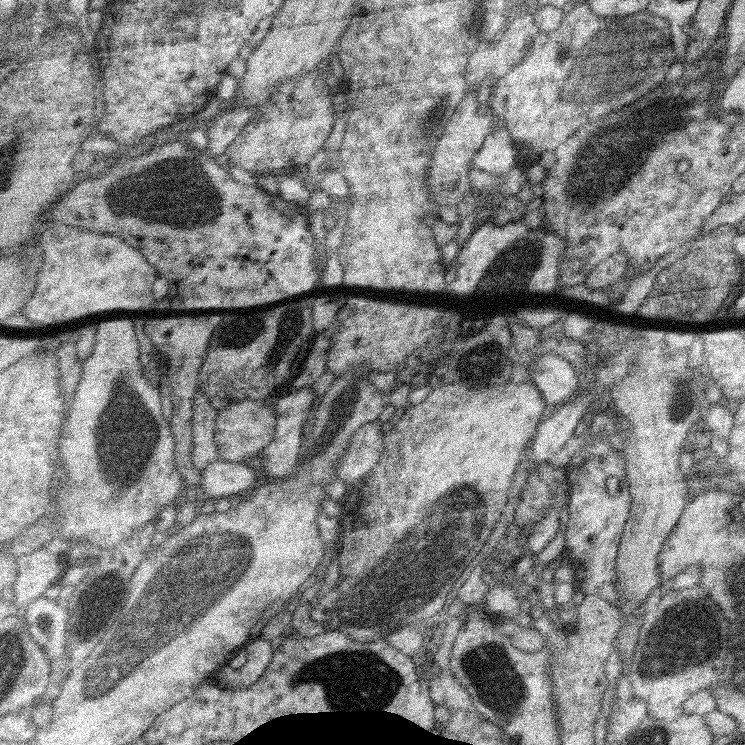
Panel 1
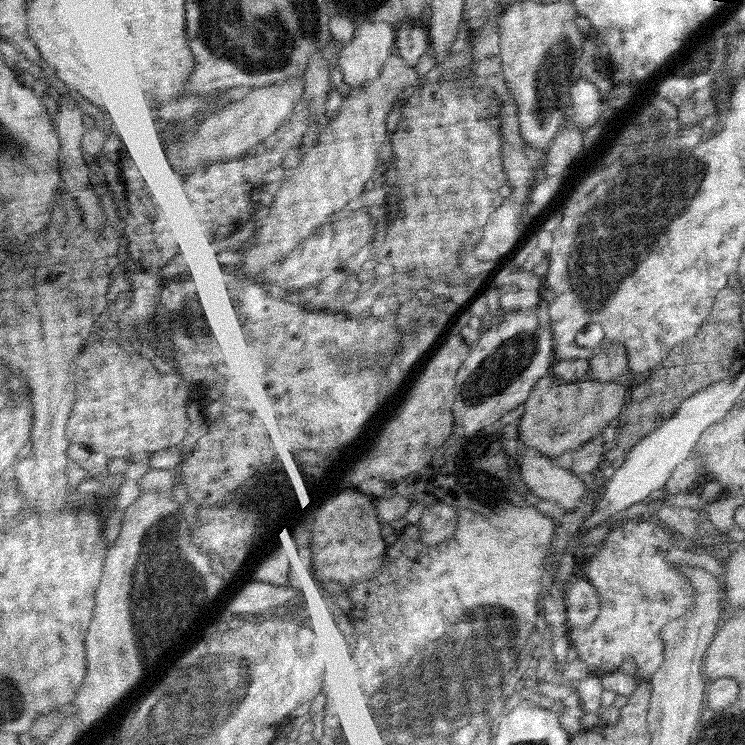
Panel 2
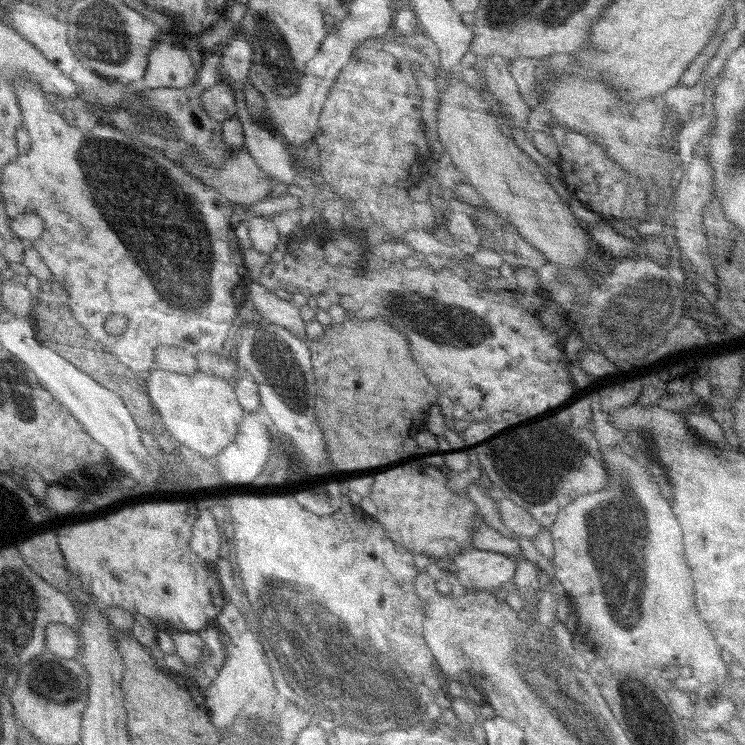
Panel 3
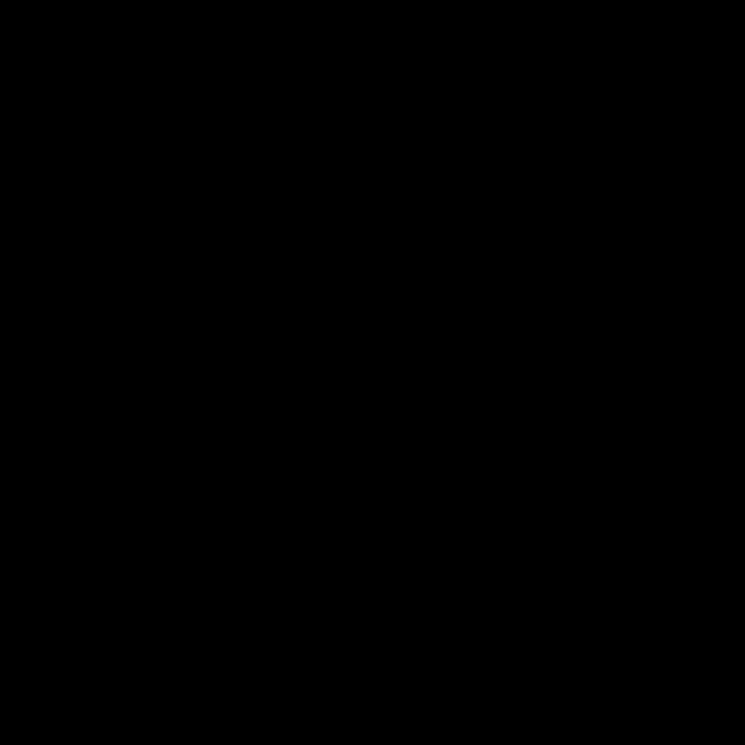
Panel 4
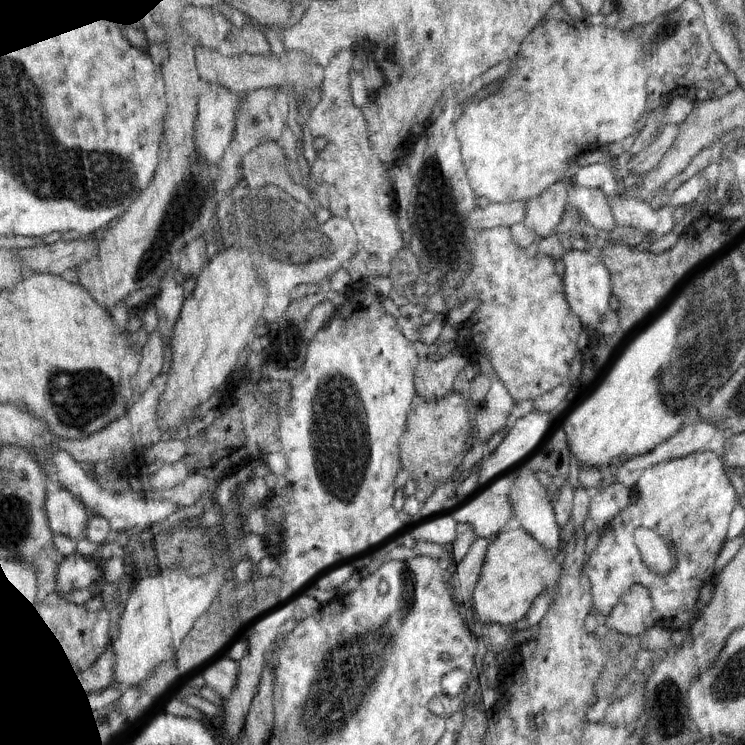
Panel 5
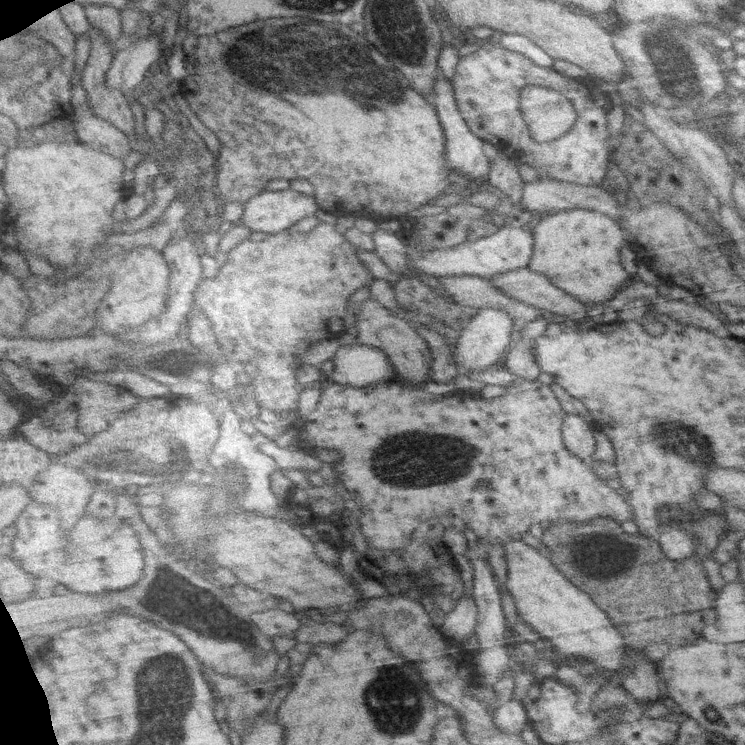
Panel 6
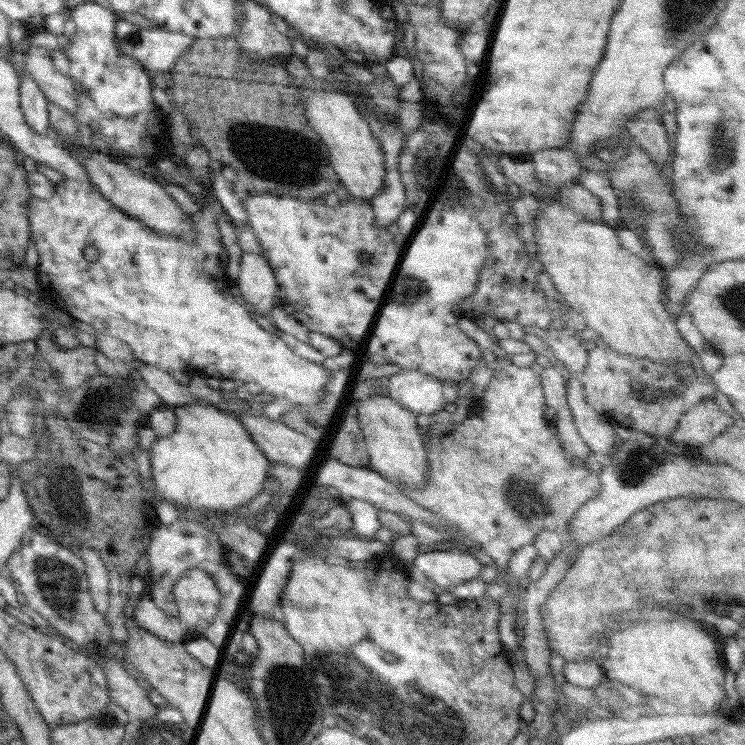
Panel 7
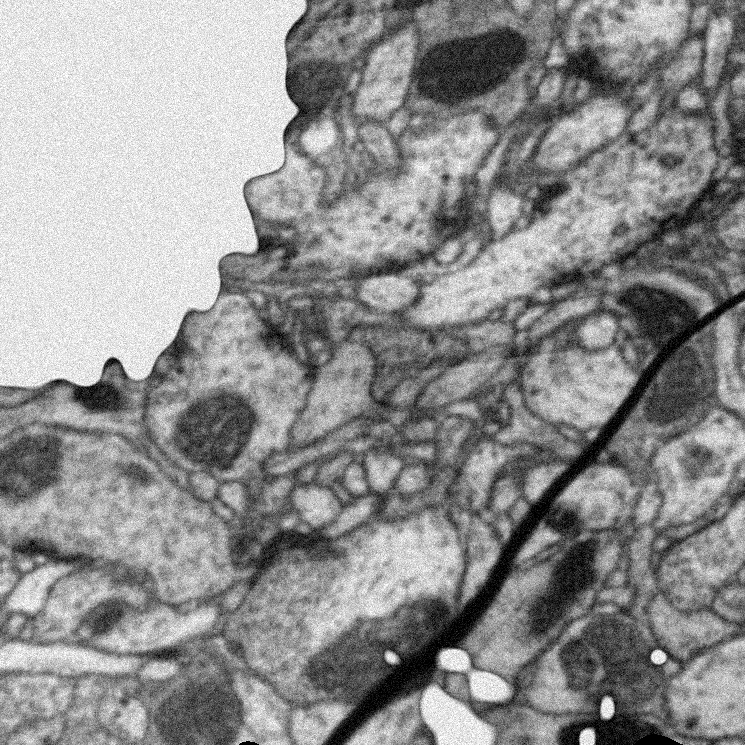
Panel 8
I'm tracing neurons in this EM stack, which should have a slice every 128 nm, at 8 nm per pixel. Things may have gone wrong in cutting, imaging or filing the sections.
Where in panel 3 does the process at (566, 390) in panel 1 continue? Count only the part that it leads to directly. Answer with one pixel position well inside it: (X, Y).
(238, 465)

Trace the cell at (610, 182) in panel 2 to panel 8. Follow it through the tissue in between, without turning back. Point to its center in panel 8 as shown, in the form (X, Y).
(611, 203)

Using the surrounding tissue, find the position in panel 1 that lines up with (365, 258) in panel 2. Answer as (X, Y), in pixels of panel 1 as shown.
(316, 150)

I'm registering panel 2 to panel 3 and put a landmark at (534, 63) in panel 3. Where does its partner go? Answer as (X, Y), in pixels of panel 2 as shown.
(277, 93)

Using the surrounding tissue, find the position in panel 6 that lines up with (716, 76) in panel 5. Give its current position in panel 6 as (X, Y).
(58, 78)

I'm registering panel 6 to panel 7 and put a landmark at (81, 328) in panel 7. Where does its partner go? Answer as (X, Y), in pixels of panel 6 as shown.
(728, 335)

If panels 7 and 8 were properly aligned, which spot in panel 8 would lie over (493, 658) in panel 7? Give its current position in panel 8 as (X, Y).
(267, 593)

